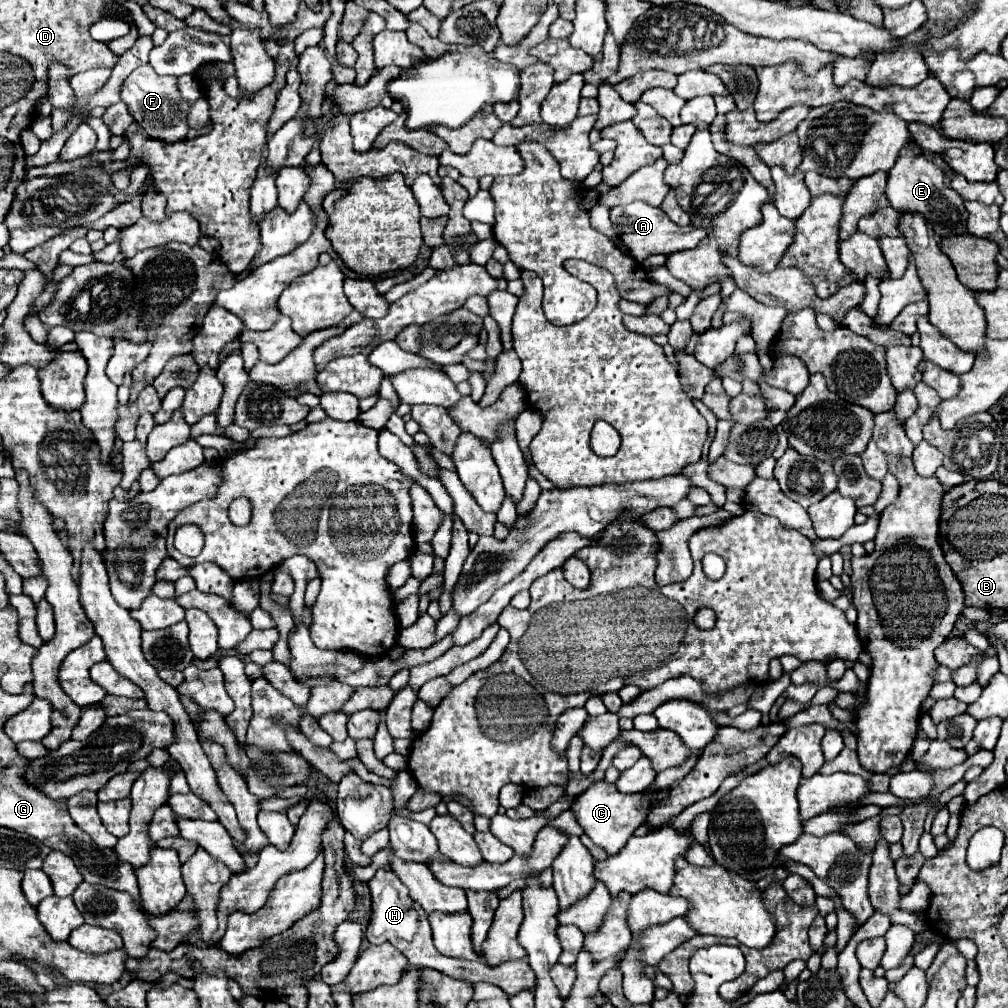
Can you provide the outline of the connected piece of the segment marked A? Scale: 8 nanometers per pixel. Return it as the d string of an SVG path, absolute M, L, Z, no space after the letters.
M632 202L626 206L616 206L610 210L610 220L614 224L616 234L622 238L622 242L628 246L630 256L638 262L642 262L644 258L652 256L652 254L672 254L672 252L680 252L680 250L690 250L696 248L698 242L708 236L712 232L710 226L678 226L676 222L672 222L666 212L662 208L644 204L644 202Z

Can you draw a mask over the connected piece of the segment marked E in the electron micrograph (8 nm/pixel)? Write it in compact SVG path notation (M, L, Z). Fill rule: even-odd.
M908 148L908 152L904 152L904 156L900 156L900 160L896 160L892 170L888 172L886 196L890 200L890 206L898 212L922 214L940 238L968 234L968 210L964 208L964 200L944 184L944 172L938 166L912 148Z

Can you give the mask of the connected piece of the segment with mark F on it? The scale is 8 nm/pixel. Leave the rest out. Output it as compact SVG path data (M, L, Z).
M150 64L140 66L124 80L120 98L128 104L128 108L132 108L136 122L146 132L152 132L152 138L162 142L180 142L186 138L186 100L180 98L174 76L160 76Z

